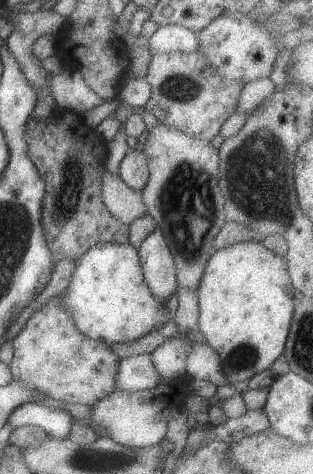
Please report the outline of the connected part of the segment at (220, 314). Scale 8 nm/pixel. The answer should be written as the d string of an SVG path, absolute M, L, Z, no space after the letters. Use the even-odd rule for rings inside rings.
M245 241L237 244L231 244L231 246L216 249L211 256L208 256L207 264L203 269L203 276L199 280L199 286L196 290L197 294L197 308L199 310L199 316L197 317L196 329L201 332L205 342L208 346L211 346L217 356L219 356L219 362L221 362L221 370L223 374L227 376L229 382L247 382L252 376L255 376L258 372L268 369L273 363L273 360L283 352L285 348L285 341L289 334L289 325L291 324L291 316L293 316L293 294L297 294L293 288L293 284L289 282L289 276L287 276L287 260L275 252L271 252L269 248L265 248L260 241Z

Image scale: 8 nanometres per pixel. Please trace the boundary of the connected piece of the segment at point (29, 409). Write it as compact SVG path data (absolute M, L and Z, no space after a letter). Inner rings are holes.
M25 402L11 410L7 416L7 425L15 428L33 426L43 429L49 437L57 440L67 439L71 424L71 416L61 408L49 408L39 403Z

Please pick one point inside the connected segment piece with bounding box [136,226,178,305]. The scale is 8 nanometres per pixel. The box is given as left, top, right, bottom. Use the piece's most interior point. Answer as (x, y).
(157, 264)

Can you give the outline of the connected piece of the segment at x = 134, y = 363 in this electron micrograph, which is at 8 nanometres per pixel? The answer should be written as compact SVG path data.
M143 353L123 358L115 374L116 390L137 391L157 385L160 376L153 366L150 354Z

